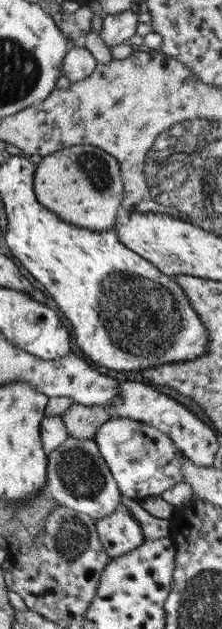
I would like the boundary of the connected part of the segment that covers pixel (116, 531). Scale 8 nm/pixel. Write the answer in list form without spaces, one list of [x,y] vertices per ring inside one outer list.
[[[119,505],[110,515],[95,520],[95,529],[109,559],[116,558],[143,542],[140,522],[126,506]]]

